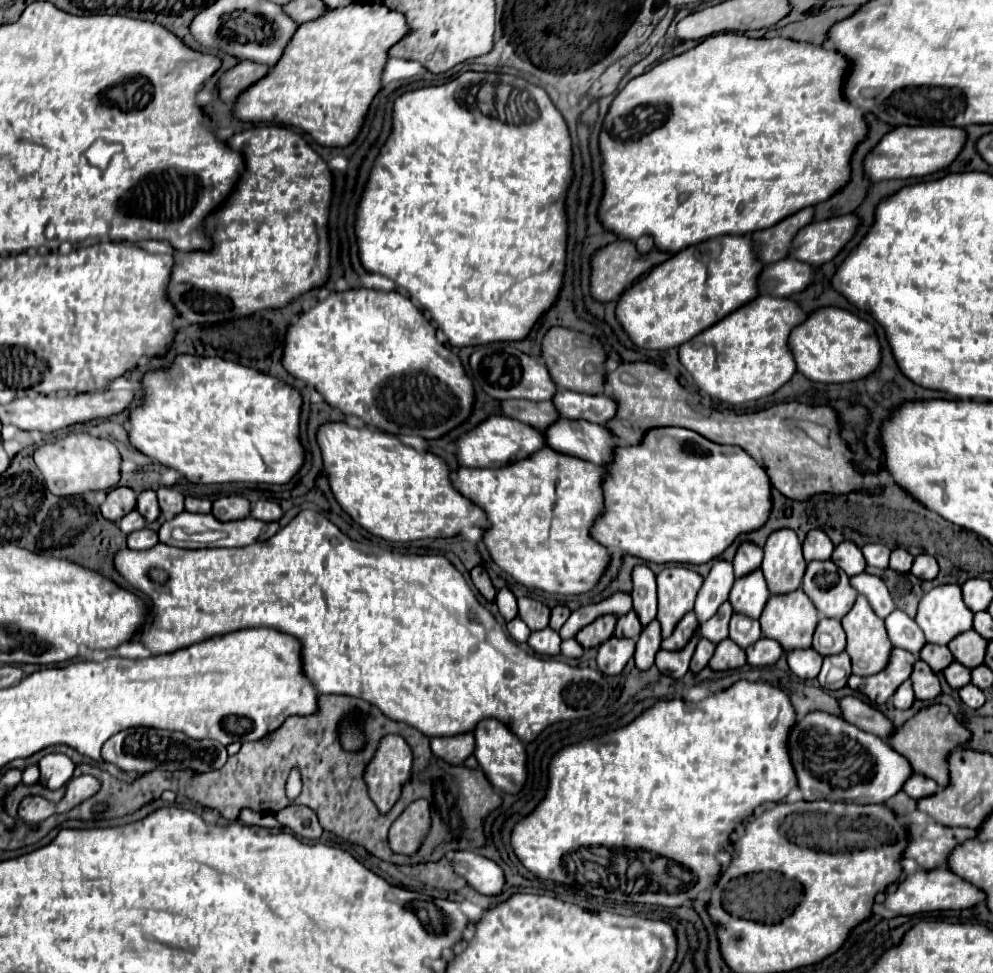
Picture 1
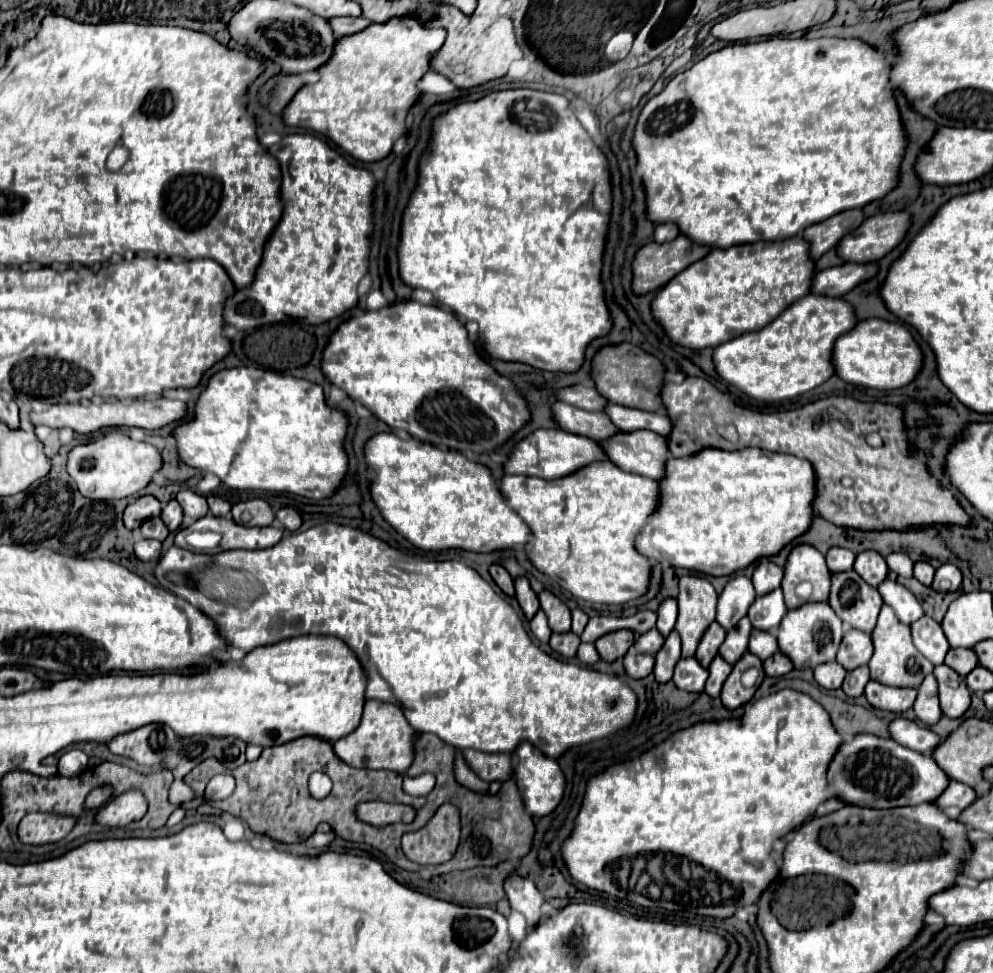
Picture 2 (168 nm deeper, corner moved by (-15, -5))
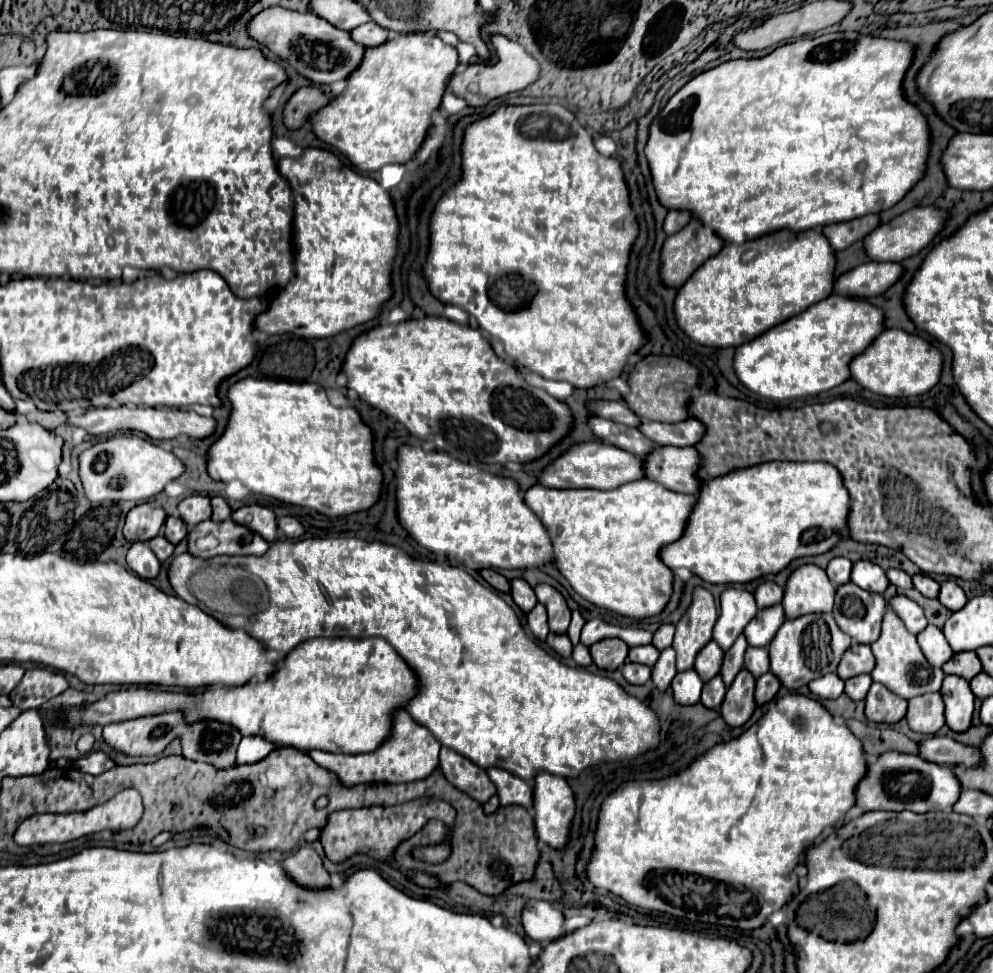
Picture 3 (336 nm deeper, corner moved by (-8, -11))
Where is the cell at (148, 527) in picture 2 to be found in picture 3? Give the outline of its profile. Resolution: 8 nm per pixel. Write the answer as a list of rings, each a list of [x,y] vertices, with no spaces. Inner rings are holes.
[[[158,535],[158,537],[150,539],[148,545],[150,545],[150,549],[156,553],[156,557],[158,557],[162,563],[174,555],[174,545],[172,545],[168,539],[164,539],[164,535]]]

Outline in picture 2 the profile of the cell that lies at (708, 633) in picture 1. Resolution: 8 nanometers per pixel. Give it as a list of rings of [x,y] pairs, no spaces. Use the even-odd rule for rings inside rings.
[[[743,617],[731,631],[727,631],[727,637],[723,641],[723,647],[719,649],[719,655],[733,665],[747,651],[749,633],[751,633],[751,623],[747,617]]]

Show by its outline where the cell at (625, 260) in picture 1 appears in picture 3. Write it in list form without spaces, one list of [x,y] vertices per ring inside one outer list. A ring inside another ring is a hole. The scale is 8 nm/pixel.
[[[692,219],[662,247],[662,279],[670,287],[680,287],[688,277],[724,247],[724,241],[700,219]]]

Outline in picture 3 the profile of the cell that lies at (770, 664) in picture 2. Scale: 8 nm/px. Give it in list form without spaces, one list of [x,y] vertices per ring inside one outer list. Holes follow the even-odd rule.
[[[772,673],[762,675],[756,681],[756,705],[770,703],[774,699],[774,695],[778,693],[778,689],[780,689],[780,681]]]

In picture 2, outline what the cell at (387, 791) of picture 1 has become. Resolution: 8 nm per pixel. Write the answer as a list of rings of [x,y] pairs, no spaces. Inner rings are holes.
[[[373,801],[373,803],[363,803],[357,807],[357,815],[361,821],[371,823],[371,825],[389,825],[389,823],[411,823],[415,817],[415,809],[409,805],[399,805],[399,803],[383,803],[383,801]]]

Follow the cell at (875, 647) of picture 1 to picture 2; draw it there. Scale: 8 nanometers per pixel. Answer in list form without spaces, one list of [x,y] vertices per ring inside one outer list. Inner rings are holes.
[[[889,605],[881,607],[875,631],[871,633],[871,639],[873,639],[873,657],[869,661],[871,679],[875,679],[883,685],[891,685],[891,687],[919,687],[921,681],[925,679],[925,675],[929,675],[933,671],[933,665],[913,647],[909,625],[899,623],[899,619],[895,617],[895,613]]]

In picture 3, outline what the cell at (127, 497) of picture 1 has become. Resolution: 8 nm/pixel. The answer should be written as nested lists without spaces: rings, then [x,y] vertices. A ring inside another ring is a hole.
[[[150,503],[136,505],[126,517],[124,537],[128,537],[128,541],[150,541],[152,537],[160,535],[166,517],[168,515],[162,507]]]

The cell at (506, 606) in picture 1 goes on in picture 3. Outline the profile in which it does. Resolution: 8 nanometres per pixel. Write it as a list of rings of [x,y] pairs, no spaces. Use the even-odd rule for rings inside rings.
[[[514,579],[512,581],[512,599],[524,613],[532,611],[534,605],[538,603],[536,595],[534,595],[534,589],[524,579]]]

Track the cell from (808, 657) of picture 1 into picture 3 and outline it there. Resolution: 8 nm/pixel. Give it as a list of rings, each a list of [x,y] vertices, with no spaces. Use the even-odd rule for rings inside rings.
[[[828,673],[820,679],[814,679],[808,683],[808,687],[818,699],[836,699],[844,693],[844,681],[836,673]]]

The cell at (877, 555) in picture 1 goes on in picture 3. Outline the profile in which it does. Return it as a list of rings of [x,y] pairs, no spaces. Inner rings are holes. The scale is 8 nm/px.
[[[890,569],[890,571],[886,571],[886,575],[888,575],[890,583],[896,585],[896,587],[902,587],[902,589],[914,587],[914,585],[912,585],[912,577],[910,577],[908,573],[904,573],[902,569]]]

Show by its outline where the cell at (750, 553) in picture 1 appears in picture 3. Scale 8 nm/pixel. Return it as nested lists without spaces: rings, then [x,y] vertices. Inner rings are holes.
[[[766,581],[766,583],[762,583],[762,585],[756,589],[754,597],[756,597],[758,609],[766,609],[766,607],[772,607],[772,605],[782,603],[784,589],[778,587],[778,585],[772,583],[772,581]]]

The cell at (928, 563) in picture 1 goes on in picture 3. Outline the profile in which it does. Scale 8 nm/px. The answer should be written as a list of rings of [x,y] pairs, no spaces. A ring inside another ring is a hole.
[[[946,581],[942,583],[942,589],[940,589],[940,603],[944,607],[948,607],[950,611],[960,611],[966,603],[968,603],[968,597],[966,593],[956,585],[956,581]]]

